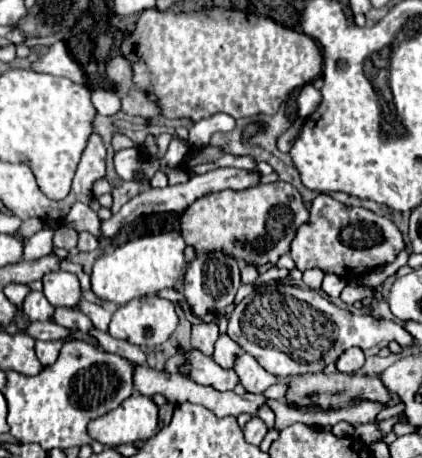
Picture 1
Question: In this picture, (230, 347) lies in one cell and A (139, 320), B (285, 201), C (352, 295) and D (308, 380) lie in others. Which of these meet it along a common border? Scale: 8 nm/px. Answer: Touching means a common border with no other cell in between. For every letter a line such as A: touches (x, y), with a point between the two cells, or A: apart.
A: apart
B: apart
C: apart
D: apart

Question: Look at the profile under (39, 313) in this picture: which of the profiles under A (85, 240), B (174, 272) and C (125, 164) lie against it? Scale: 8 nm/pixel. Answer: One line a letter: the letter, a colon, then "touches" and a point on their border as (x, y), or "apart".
A: apart
B: apart
C: apart

